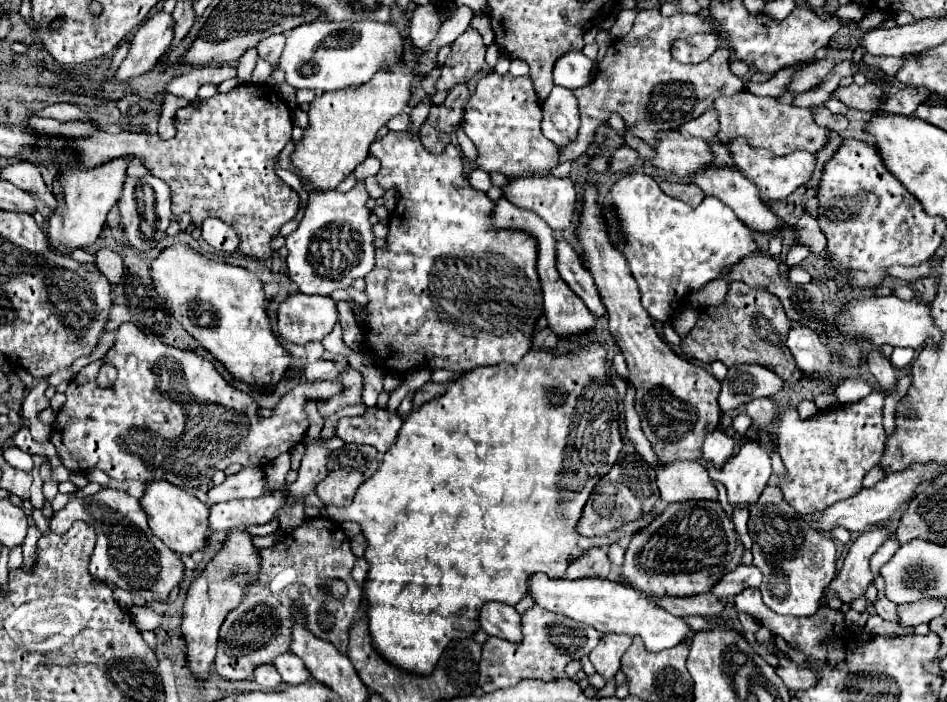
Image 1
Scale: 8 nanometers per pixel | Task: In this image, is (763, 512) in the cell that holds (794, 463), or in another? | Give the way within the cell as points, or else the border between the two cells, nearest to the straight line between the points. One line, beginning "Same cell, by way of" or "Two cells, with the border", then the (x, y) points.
Two cells, with the border (775, 480), (776, 487), (780, 488), (784, 501), (791, 508), (795, 509), (796, 515), (799, 515), (800, 519), (807, 520)

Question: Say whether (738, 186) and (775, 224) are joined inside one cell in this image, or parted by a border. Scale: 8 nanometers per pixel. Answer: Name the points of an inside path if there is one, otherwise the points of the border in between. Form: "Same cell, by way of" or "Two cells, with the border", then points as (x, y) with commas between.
Same cell, by way of (755, 205)

